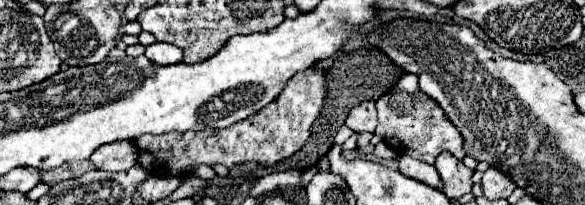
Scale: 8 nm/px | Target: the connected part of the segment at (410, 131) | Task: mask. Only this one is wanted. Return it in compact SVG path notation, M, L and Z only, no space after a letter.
M404 74L390 92L376 100L376 110L378 110L376 134L380 134L388 146L398 150L396 154L404 154L426 164L434 164L434 158L444 150L452 152L458 160L466 156L462 134L456 130L454 124L448 122L444 110L418 88L416 74Z

